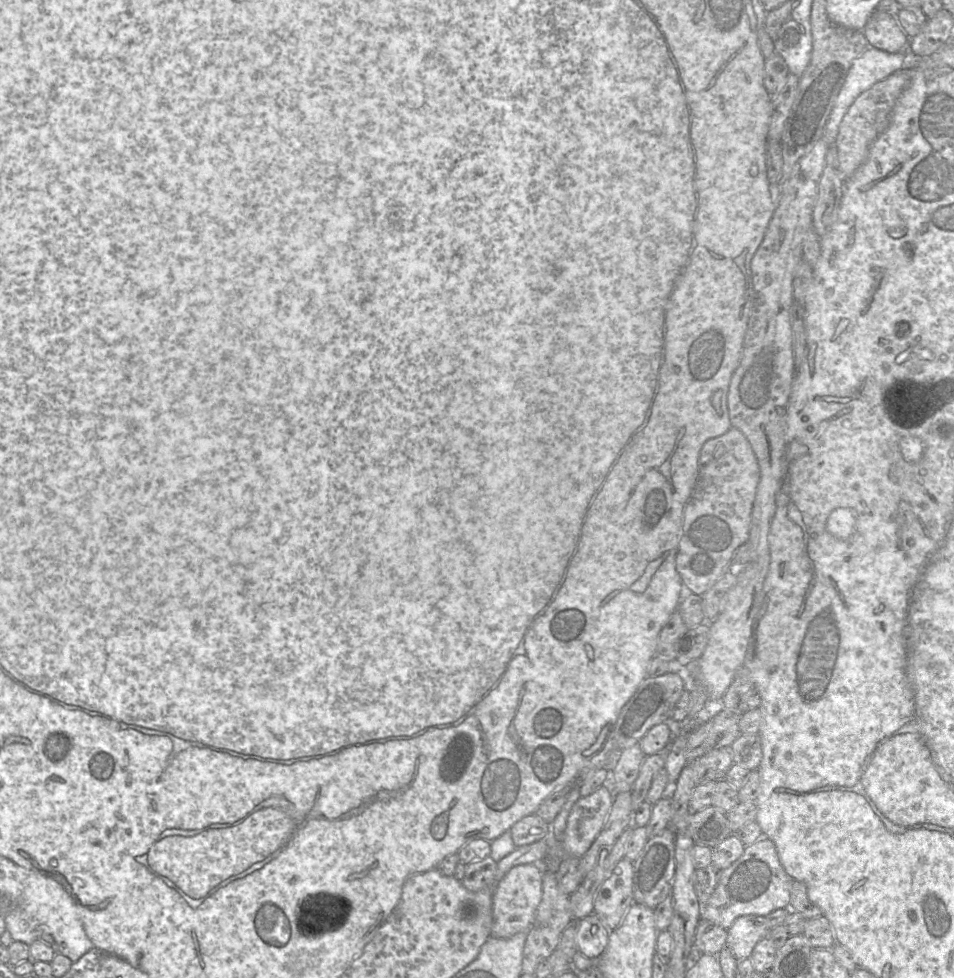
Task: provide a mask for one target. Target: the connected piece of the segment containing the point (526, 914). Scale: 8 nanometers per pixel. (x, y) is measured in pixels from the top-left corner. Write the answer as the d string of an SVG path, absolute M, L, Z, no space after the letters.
M540 864L518 865L497 883L492 897L491 937L505 939L517 933L529 931L542 900L542 877L545 870Z

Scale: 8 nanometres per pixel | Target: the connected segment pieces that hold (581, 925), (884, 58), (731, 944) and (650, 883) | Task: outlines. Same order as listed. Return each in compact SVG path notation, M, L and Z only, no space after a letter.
M595 914L574 923L577 923L578 952L590 959L598 958L606 949L612 931L609 931Z
M868 47L859 57L857 57L845 78L845 81L838 93L836 101L831 109L827 123L823 131L823 140L829 145L834 145L839 125L846 114L847 110L855 99L864 91L872 87L875 83L882 81L886 77L901 70L907 62L909 63L909 51L902 51L898 53L888 53L877 48Z
M739 916L727 929L726 947L737 960L749 958L755 945L768 936L770 929L766 916Z
M671 827L647 840L633 861L633 902L651 909L671 896L675 875L675 832Z

